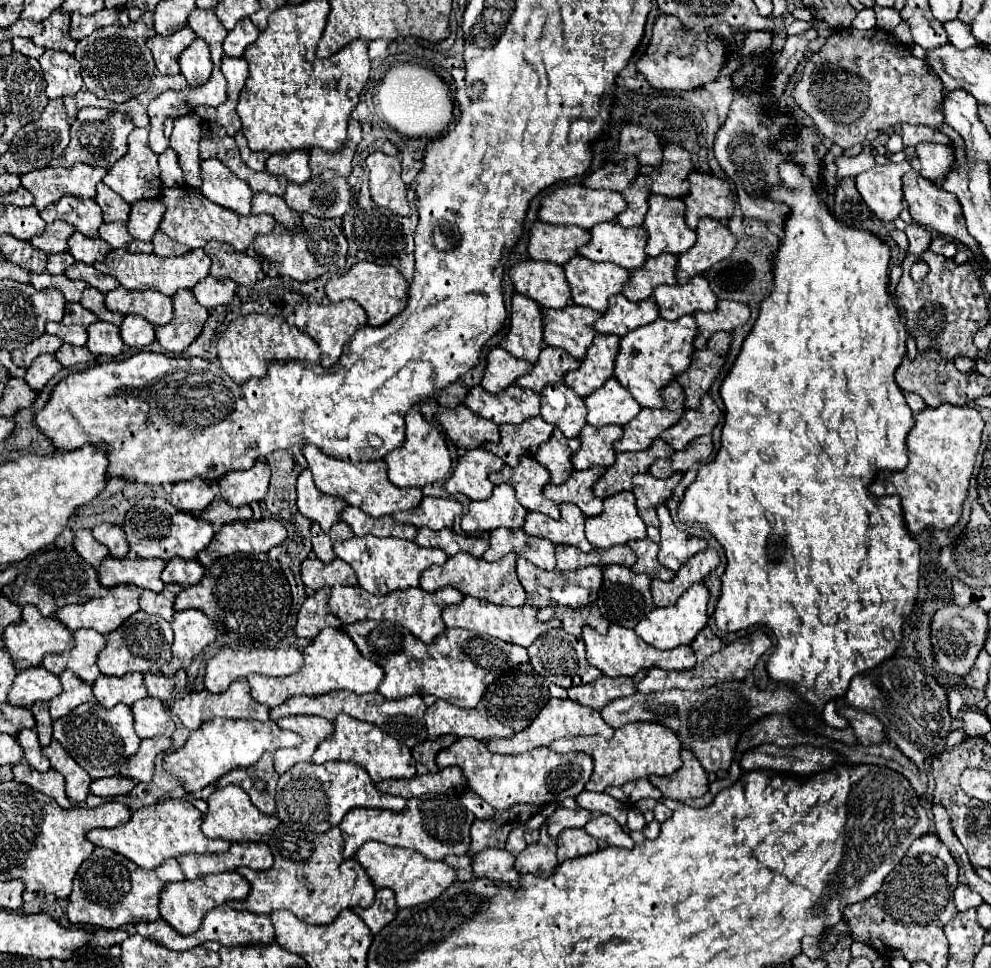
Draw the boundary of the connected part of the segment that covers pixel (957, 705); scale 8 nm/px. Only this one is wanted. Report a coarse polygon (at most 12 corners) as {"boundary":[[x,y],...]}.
{"boundary":[[955,690],[949,694],[949,714],[955,718],[963,708],[963,698]]}

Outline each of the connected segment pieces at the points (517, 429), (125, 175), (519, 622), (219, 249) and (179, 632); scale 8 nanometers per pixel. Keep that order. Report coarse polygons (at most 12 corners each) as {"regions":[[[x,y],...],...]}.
{"regions":[[[539,416],[499,426],[501,442],[483,448],[517,466],[533,456],[555,426]],[[135,128],[127,154],[103,182],[125,202],[161,194],[147,128]],[[465,596],[443,610],[447,628],[531,646],[559,622],[535,606],[497,606]],[[211,240],[205,254],[211,276],[253,286],[261,262],[225,242]],[[201,610],[175,612],[173,658],[165,676],[191,666],[217,640]]]}

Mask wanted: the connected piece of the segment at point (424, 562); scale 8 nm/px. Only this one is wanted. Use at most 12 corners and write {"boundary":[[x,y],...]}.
{"boundary":[[401,538],[335,542],[369,594],[419,586],[447,554]]}

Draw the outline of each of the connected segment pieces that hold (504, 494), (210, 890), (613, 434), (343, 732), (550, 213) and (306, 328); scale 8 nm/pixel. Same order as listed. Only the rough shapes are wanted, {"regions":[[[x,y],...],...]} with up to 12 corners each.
{"regions":[[[513,486],[471,502],[461,520],[467,534],[521,528],[527,510]],[[237,872],[171,882],[161,918],[195,934],[205,914],[249,894]],[[585,426],[573,468],[611,466],[621,426]],[[347,714],[315,764],[355,762],[373,782],[413,778],[411,750]],[[577,184],[543,196],[539,220],[593,228],[625,210],[619,192]],[[353,302],[299,304],[293,324],[321,348],[331,368],[367,324]]]}

